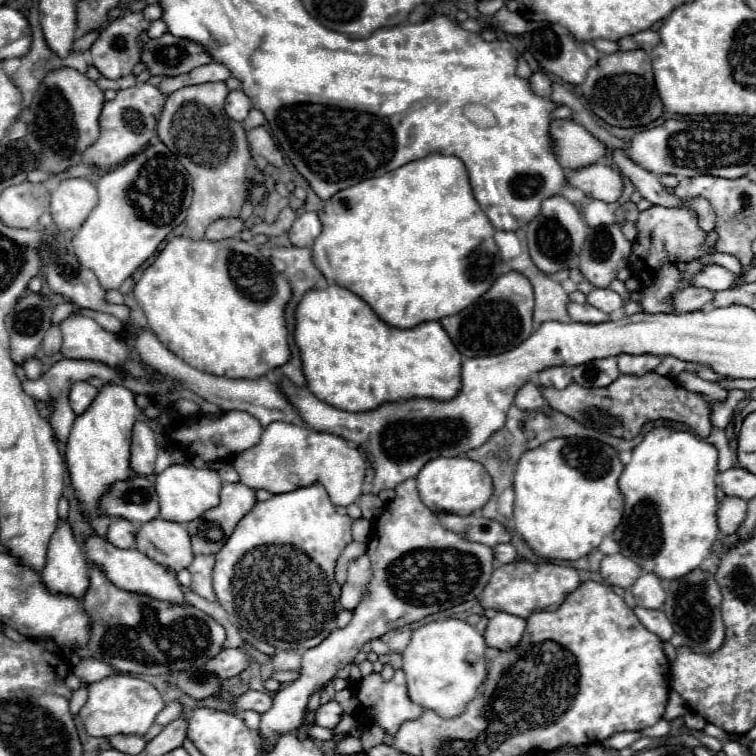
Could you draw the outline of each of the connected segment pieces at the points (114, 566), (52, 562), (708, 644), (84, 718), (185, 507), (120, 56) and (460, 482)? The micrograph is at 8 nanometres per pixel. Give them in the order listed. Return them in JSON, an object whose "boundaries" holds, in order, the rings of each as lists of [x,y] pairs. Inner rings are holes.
{"boundaries":[[[[100,535],[84,537],[82,549],[84,549],[90,563],[100,563],[100,567],[104,567],[104,575],[108,575],[108,579],[112,579],[112,583],[116,587],[120,587],[124,591],[144,593],[144,595],[150,595],[154,599],[172,601],[172,603],[178,603],[178,605],[184,603],[184,595],[180,591],[180,585],[178,585],[176,577],[172,573],[168,573],[164,567],[160,567],[158,563],[154,563],[152,559],[148,559],[146,555],[142,555],[140,551],[136,551],[136,549],[118,549]]],[[[60,521],[56,533],[50,539],[46,567],[40,573],[44,587],[54,595],[82,599],[84,591],[88,591],[88,567],[90,563],[76,543],[70,525]]],[[[702,569],[688,573],[682,579],[676,579],[668,585],[666,601],[662,611],[670,619],[674,631],[684,639],[684,645],[696,653],[712,653],[718,651],[724,643],[724,623],[720,617],[720,587],[714,581],[714,575]]],[[[116,673],[88,685],[88,701],[80,709],[80,721],[92,737],[112,737],[118,733],[126,735],[144,735],[154,723],[156,715],[164,709],[160,693],[140,677]]],[[[170,465],[156,477],[156,493],[160,501],[160,517],[166,521],[188,523],[198,519],[204,511],[216,507],[222,481],[214,469],[196,469],[192,465]]],[[[128,11],[126,15],[114,19],[112,23],[108,23],[96,43],[90,47],[90,53],[92,53],[92,65],[108,79],[118,79],[118,77],[124,77],[124,75],[130,75],[134,65],[140,61],[140,51],[142,51],[142,41],[140,41],[140,35],[146,33],[146,29],[150,27],[150,21],[142,15],[142,11]]],[[[465,454],[456,457],[436,457],[430,459],[416,477],[420,499],[426,507],[436,513],[454,513],[454,515],[470,515],[484,507],[484,503],[492,495],[492,479],[486,469],[472,461]]]]}

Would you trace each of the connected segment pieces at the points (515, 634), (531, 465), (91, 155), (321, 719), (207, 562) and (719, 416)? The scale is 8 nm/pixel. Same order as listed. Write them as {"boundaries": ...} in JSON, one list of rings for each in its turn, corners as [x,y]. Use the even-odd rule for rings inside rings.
{"boundaries":[[[[496,613],[488,621],[488,627],[484,631],[484,639],[488,647],[494,647],[498,651],[506,651],[518,645],[522,633],[524,633],[526,621],[522,617],[510,615],[510,613]]],[[[560,437],[526,451],[514,473],[514,529],[538,557],[550,561],[586,557],[622,519],[624,497],[618,489],[622,471],[624,465],[610,445],[588,439]]],[[[138,83],[130,89],[118,91],[114,101],[104,103],[104,109],[100,115],[100,127],[102,127],[100,139],[92,147],[86,149],[84,163],[96,163],[98,173],[104,173],[104,171],[112,169],[114,165],[120,165],[126,159],[144,151],[148,147],[150,139],[154,137],[156,121],[158,121],[162,107],[164,107],[164,95],[160,93],[158,87],[154,87],[150,83]]],[[[336,701],[320,705],[320,709],[316,713],[316,725],[320,725],[320,727],[334,729],[340,723],[340,719],[342,719],[342,707]]],[[[198,555],[194,557],[188,571],[192,573],[192,591],[208,601],[216,601],[214,589],[212,589],[212,567],[214,567],[214,555]]],[[[734,389],[734,391],[728,395],[728,399],[726,399],[724,403],[712,403],[712,425],[714,425],[716,429],[728,425],[734,407],[738,405],[738,401],[740,401],[744,395],[746,395],[746,391]]]]}

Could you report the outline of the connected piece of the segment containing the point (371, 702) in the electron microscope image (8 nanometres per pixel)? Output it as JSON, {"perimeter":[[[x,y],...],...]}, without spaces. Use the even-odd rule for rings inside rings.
{"perimeter":[[[396,671],[390,681],[382,681],[378,673],[372,673],[358,683],[356,695],[364,709],[374,713],[376,725],[390,735],[394,735],[404,721],[418,719],[424,713],[424,707],[408,699],[402,671]]]}

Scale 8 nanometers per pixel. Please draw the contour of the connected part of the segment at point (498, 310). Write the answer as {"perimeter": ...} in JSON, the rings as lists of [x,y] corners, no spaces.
{"perimeter":[[[508,271],[500,275],[500,279],[496,279],[496,283],[484,293],[484,305],[480,297],[476,303],[472,303],[472,307],[466,307],[448,319],[440,319],[440,323],[464,357],[498,355],[518,347],[532,335],[532,309],[534,291],[530,279],[518,271]]]}

